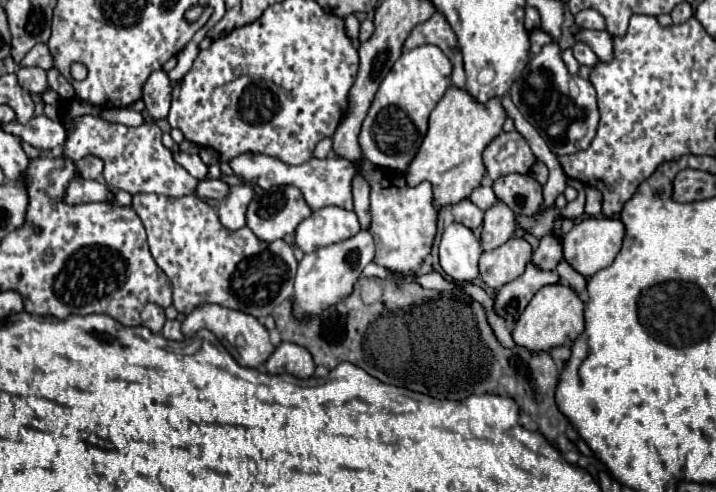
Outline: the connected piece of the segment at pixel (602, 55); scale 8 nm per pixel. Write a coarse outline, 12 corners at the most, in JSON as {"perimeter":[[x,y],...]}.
{"perimeter":[[577,30],[575,38],[589,44],[601,62],[613,58],[609,32]]}

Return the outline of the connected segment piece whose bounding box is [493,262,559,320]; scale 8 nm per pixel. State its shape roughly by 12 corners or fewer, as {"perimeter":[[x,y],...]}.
{"perimeter":[[529,262],[519,278],[497,290],[493,310],[503,320],[519,318],[555,272]]}

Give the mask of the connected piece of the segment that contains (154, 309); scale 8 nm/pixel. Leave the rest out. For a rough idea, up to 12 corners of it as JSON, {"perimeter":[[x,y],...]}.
{"perimeter":[[147,304],[141,312],[143,326],[161,332],[165,312],[157,304]]}

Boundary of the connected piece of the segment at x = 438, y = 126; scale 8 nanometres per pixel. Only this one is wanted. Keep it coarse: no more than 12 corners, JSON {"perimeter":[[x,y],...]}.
{"perimeter":[[449,86],[407,168],[457,204],[481,184],[501,98]]}

